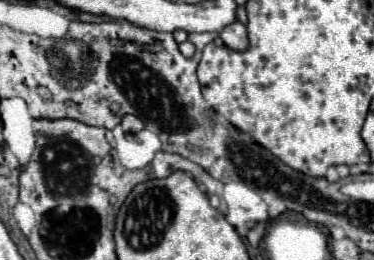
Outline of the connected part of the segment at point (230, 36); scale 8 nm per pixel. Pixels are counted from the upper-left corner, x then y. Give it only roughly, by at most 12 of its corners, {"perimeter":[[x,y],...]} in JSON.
{"perimeter":[[240,20],[222,28],[220,38],[232,50],[246,50],[246,26]]}

